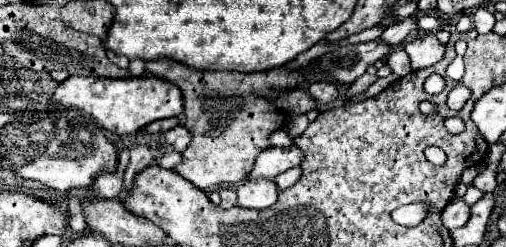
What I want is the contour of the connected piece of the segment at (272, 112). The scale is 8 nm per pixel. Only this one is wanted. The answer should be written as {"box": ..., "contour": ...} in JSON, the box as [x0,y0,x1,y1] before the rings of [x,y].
{"box":[146,59,302,191],"contour":[[[156,59],[146,63],[150,75],[168,79],[178,85],[184,95],[186,125],[190,125],[192,141],[182,153],[182,161],[174,167],[178,175],[206,191],[214,185],[236,185],[252,169],[256,155],[270,147],[268,135],[286,123],[286,115],[264,99],[270,89],[288,89],[302,81],[302,73],[288,69],[270,69],[260,73],[230,71],[192,71],[176,61]]]}

